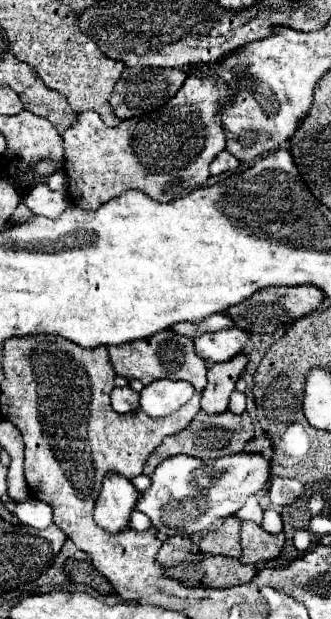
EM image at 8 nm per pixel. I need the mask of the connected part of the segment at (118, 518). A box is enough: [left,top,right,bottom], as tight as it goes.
[95,476,139,534]

